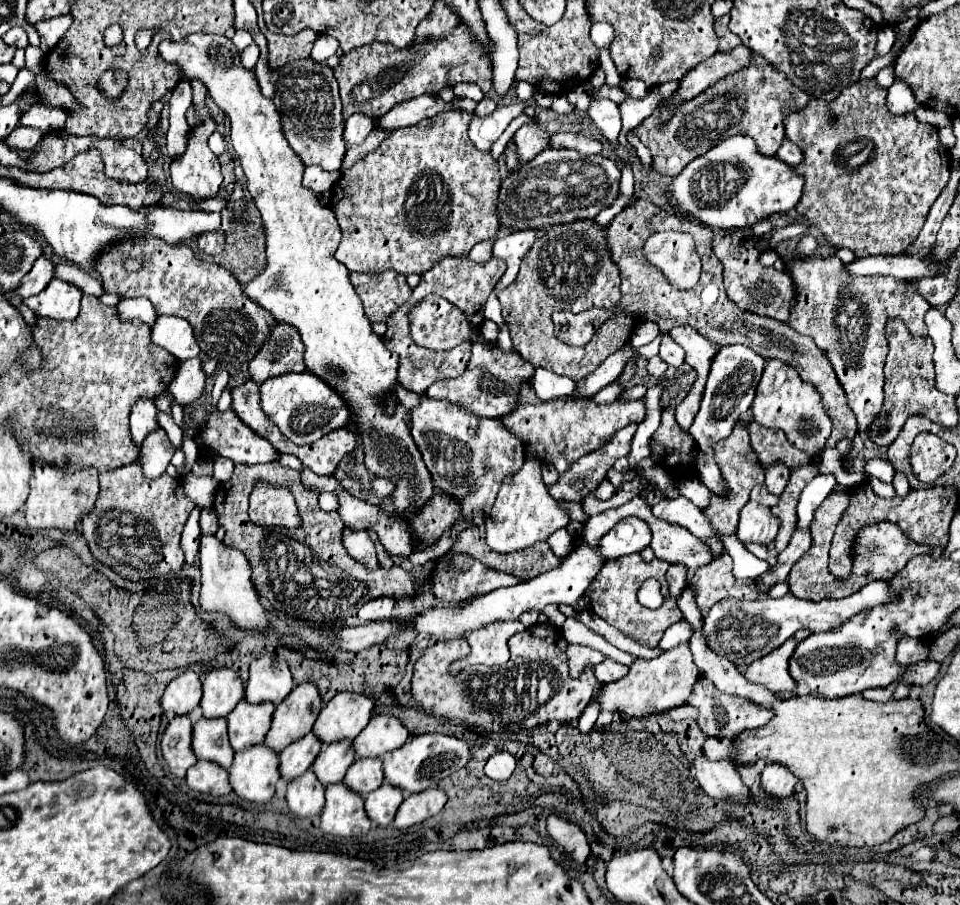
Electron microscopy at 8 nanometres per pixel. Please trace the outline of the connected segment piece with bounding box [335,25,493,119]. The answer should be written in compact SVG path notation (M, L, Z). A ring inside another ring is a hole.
M457 25L443 41L427 43L417 49L395 49L389 43L371 43L341 55L341 65L335 67L335 79L339 83L343 101L343 119L361 113L371 119L379 119L393 105L415 99L419 95L437 95L445 85L459 81L477 83L483 93L493 87L491 61L473 45L473 37L461 25Z

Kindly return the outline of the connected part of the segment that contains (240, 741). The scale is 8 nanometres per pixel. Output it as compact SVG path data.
M241 699L237 707L227 715L229 741L231 741L233 751L243 751L243 749L263 743L271 727L273 711L275 707L271 703L251 705L245 699Z

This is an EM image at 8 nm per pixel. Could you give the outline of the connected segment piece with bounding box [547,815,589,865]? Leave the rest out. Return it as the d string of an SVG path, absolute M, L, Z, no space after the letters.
M549 815L547 833L563 849L563 853L567 853L571 859L575 859L577 865L583 865L587 861L589 845L587 845L585 833L577 825L567 823L555 815Z

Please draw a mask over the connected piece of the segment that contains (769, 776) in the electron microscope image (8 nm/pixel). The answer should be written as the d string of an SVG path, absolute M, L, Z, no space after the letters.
M769 763L769 765L765 765L765 769L761 773L761 789L775 801L791 797L795 783L797 783L797 777L783 765Z

